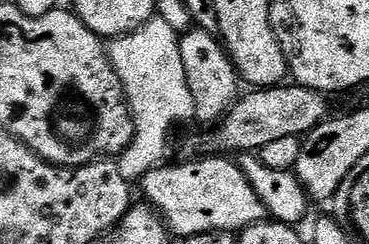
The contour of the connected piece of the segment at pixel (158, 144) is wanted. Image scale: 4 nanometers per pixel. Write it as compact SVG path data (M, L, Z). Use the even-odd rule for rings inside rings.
M153 16L133 34L115 39L107 52L124 89L128 109L132 111L132 123L136 126L132 145L119 155L120 171L129 184L136 184L152 169L169 161L168 137L179 122L191 123L195 119L196 105L194 96L190 96L190 84L186 84L186 68L182 68L180 35L166 24L166 20Z

